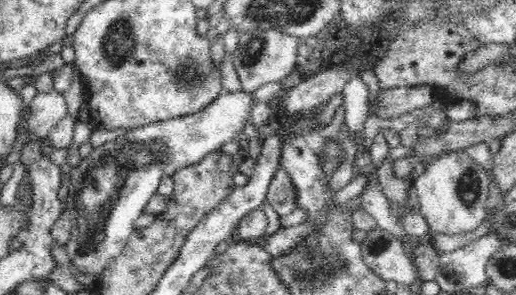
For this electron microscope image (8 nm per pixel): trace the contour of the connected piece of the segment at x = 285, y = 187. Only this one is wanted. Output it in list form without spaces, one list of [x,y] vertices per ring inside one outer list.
[[[281,166],[271,181],[266,200],[280,217],[289,216],[297,208],[297,187]]]

